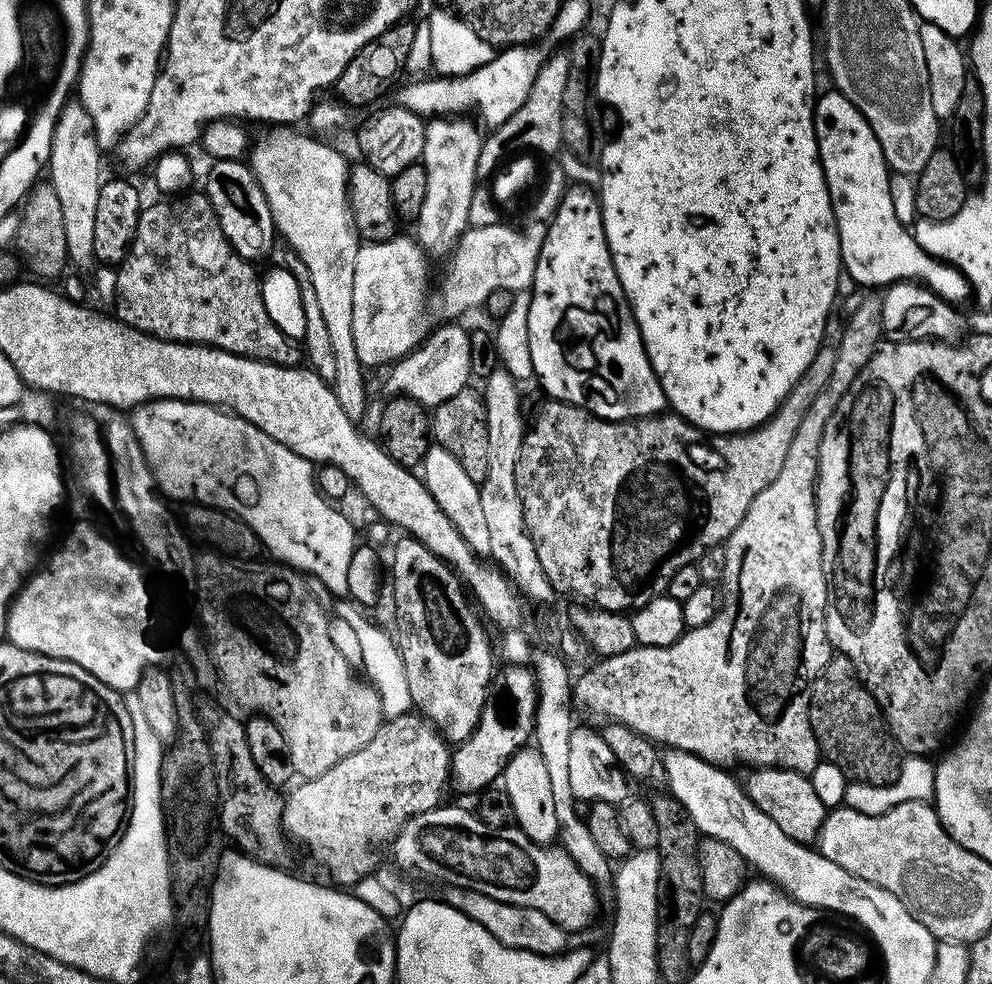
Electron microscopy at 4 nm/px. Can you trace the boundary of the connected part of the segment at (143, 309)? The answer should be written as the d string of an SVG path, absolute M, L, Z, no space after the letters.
M189 191L187 194L176 194L171 198L161 198L156 206L140 209L138 218L138 230L134 234L134 242L126 254L126 258L116 268L116 299L115 319L129 324L139 332L145 332L148 336L156 336L159 340L176 340L179 344L207 344L209 348L221 348L227 352L233 352L239 356L248 356L252 360L269 360L271 364L281 364L287 368L295 368L301 363L302 348L298 340L288 337L271 321L270 315L263 305L263 295L260 293L261 277L257 274L249 261L242 259L238 253L232 249L226 234L222 234L222 226L218 222L218 214L214 206L210 206L208 197L203 191Z

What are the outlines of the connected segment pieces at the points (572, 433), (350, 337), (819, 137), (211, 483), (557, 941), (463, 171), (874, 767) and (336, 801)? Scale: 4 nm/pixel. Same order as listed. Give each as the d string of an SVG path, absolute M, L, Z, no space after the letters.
M830 318L824 327L824 341L818 346L814 354L814 362L806 366L802 378L794 382L790 394L781 402L776 412L764 424L759 424L756 428L751 428L749 432L734 432L731 434L713 434L711 432L702 432L700 428L695 428L689 420L684 420L681 416L675 414L661 414L659 416L642 416L638 422L631 420L603 420L588 412L584 408L579 408L573 404L567 404L561 400L545 399L544 405L536 412L536 417L531 417L530 427L524 434L524 445L520 461L516 467L516 485L518 494L522 498L522 510L524 511L524 521L528 527L528 532L536 541L538 558L542 562L544 572L548 575L548 580L552 583L553 589L564 592L577 592L581 596L581 601L589 605L602 608L606 611L628 614L633 610L646 606L655 596L662 596L667 593L670 586L670 578L682 570L682 566L695 564L706 554L706 550L721 547L727 541L728 535L746 518L746 510L778 478L779 472L782 471L782 465L786 463L786 453L790 450L790 445L794 442L794 434L798 434L798 429L802 426L802 421L806 418L806 413L822 394L826 381L838 363L838 346L842 346L842 334L844 333L845 321L843 319Z
M276 126L268 132L260 141L253 143L250 148L250 167L256 176L258 186L262 186L262 194L266 194L266 202L270 206L270 214L276 223L276 231L281 237L288 239L288 244L293 248L294 256L305 264L306 270L310 272L310 283L314 286L315 297L318 298L320 309L322 309L323 321L326 322L327 332L330 334L331 348L334 349L335 355L335 377L330 387L332 393L338 398L338 402L342 406L342 410L346 410L346 418L350 418L354 422L360 422L364 416L364 411L368 408L368 388L364 385L365 365L361 364L358 358L358 350L354 350L354 261L358 258L358 250L362 243L360 235L356 232L356 223L352 217L352 206L348 202L348 173L350 171L349 161L344 161L344 156L336 148L331 148L328 144L323 144L323 139L317 138L315 135L307 134L303 136L300 132L292 132L291 127Z
M829 90L822 96L815 101L812 117L816 145L820 151L820 164L824 167L832 213L840 235L840 263L847 279L849 276L854 283L861 284L864 288L876 288L879 284L891 286L899 281L916 281L951 305L960 306L967 296L969 299L973 295L972 286L957 268L922 250L915 235L905 224L898 222L898 214L894 214L894 202L890 202L890 169L884 161L882 146L878 146L878 138L874 138L874 130L870 130L866 118L862 118L862 114L841 92Z
M152 400L150 403L142 404L135 409L131 413L130 419L132 428L136 431L136 441L140 443L140 449L144 451L144 461L151 468L152 478L165 497L177 496L180 500L188 500L184 502L196 501L232 513L240 520L245 520L250 526L250 530L254 530L254 534L261 542L263 551L265 553L269 552L276 559L276 562L293 570L299 570L309 577L311 577L310 575L317 576L330 591L340 592L336 594L347 593L346 574L350 570L350 558L356 547L358 547L358 539L356 540L355 530L348 525L347 518L336 509L339 507L329 503L325 496L321 494L319 488L316 487L316 472L312 461L294 454L294 450L282 446L282 442L274 442L274 438L270 438L270 434L258 430L258 426L254 426L248 420L243 420L241 416L227 410L221 410L219 407L210 404L197 404L194 400Z
M445 887L443 892L443 899L450 907L457 908L459 912L466 914L466 918L470 918L474 922L478 922L478 926L490 930L490 934L494 934L494 938L498 938L498 942L502 942L506 946L533 952L539 956L555 956L565 951L566 933L564 929L558 927L550 918L546 918L546 914L542 914L542 910L498 902L498 898L490 898L486 894L478 894L474 890L465 888Z
M435 117L424 129L426 141L420 162L426 170L426 197L421 213L414 222L417 243L429 257L449 257L462 233L469 227L469 212L477 191L478 154L483 135L466 118Z
M834 654L812 684L808 717L821 757L838 766L848 782L886 786L900 777L902 749L890 734L878 702L866 690L850 658Z
M409 714L407 716L393 716L385 719L380 725L378 734L374 734L374 738L370 738L370 742L366 742L366 746L362 746L362 750L354 750L354 754L346 754L346 758L342 758L342 762L338 762L334 766L330 766L330 770L326 770L326 774L314 776L305 779L304 784L300 784L292 793L287 793L284 802L284 818L282 827L289 841L297 840L322 867L328 871L328 876L333 885L336 886L355 886L362 878L373 875L377 871L376 867L380 864L380 852L376 847L379 844L395 841L396 835L400 833L400 827L407 822L412 816L417 816L423 812L430 811L431 808L441 807L444 796L444 787L448 788L450 784L450 745L430 721L425 720L419 714Z

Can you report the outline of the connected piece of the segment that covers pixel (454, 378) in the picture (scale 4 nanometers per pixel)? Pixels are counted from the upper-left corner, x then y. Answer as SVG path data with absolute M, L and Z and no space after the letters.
M448 322L441 328L427 333L426 339L412 349L406 356L391 365L392 373L384 380L384 388L389 397L409 396L429 410L434 410L446 398L454 398L464 388L469 387L473 379L470 362L470 346L472 338L469 329L464 329L460 322Z

